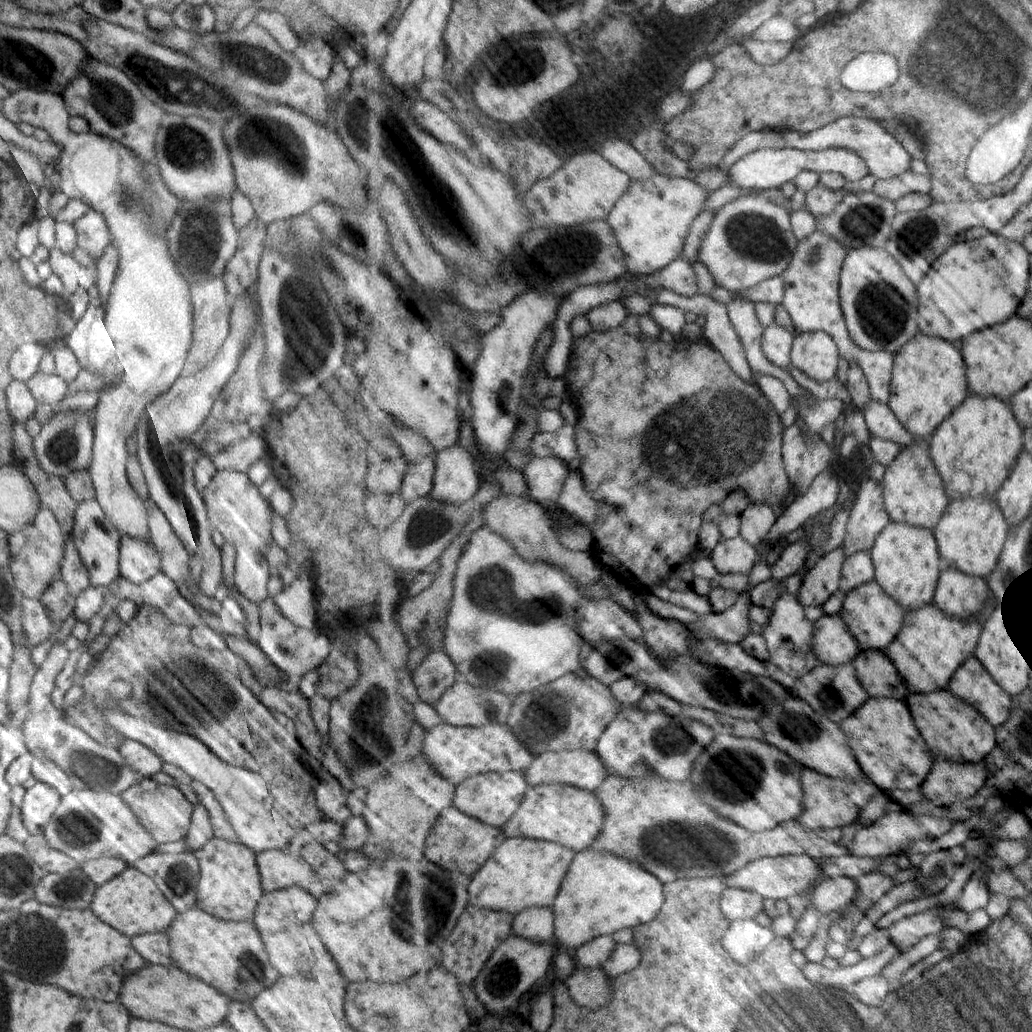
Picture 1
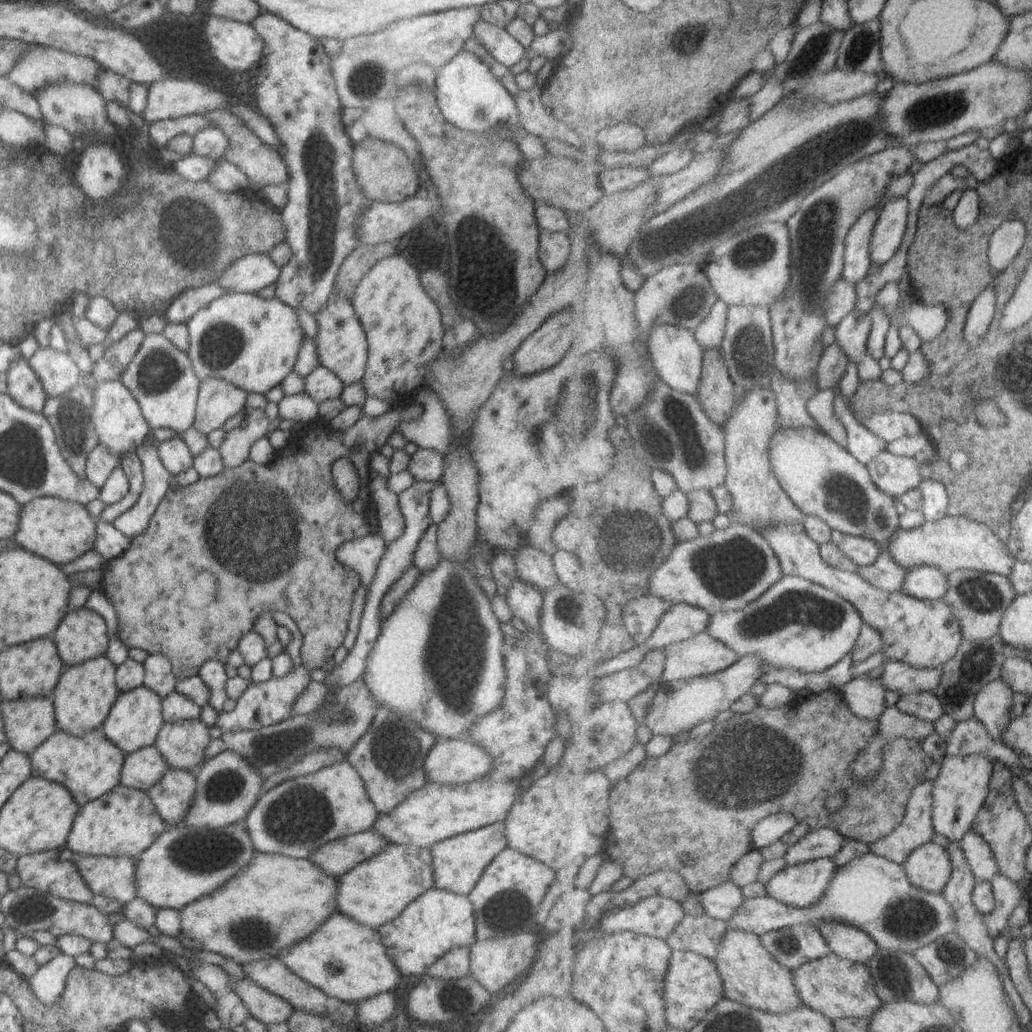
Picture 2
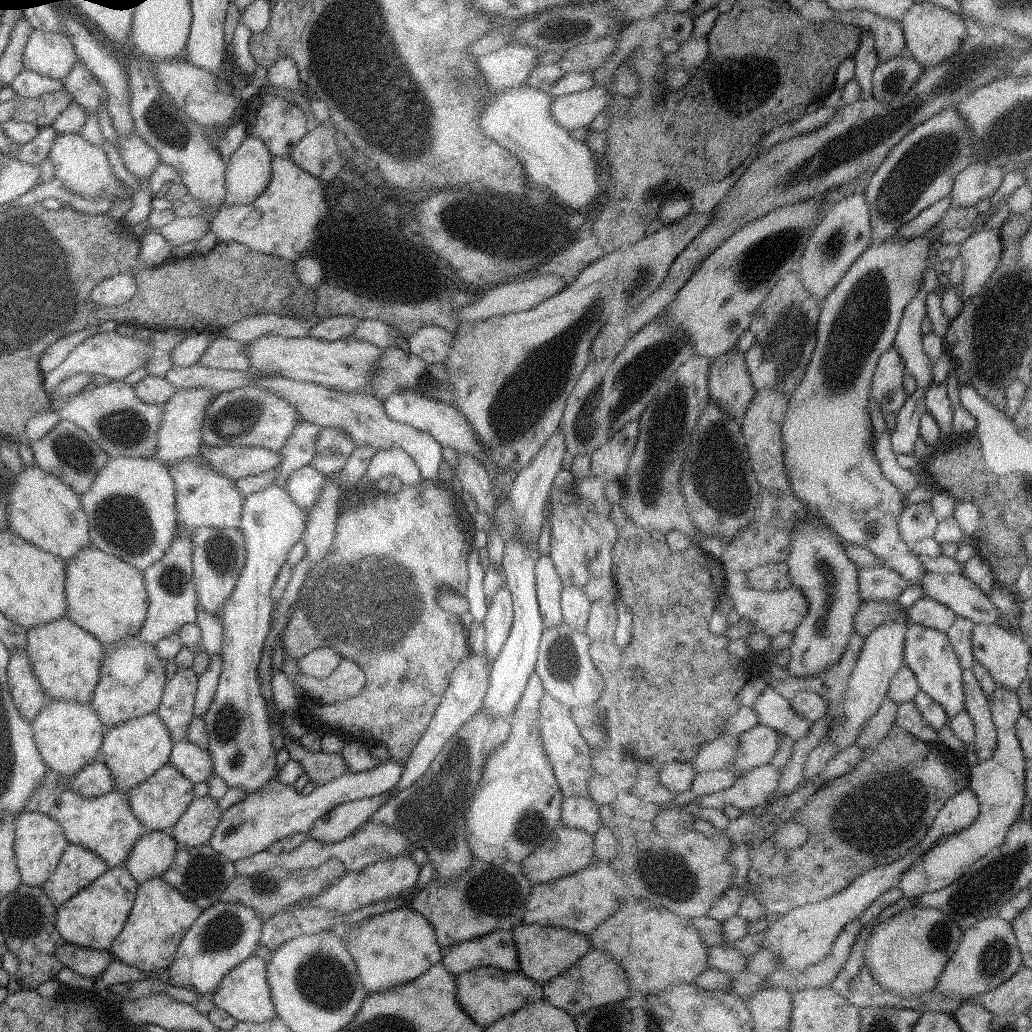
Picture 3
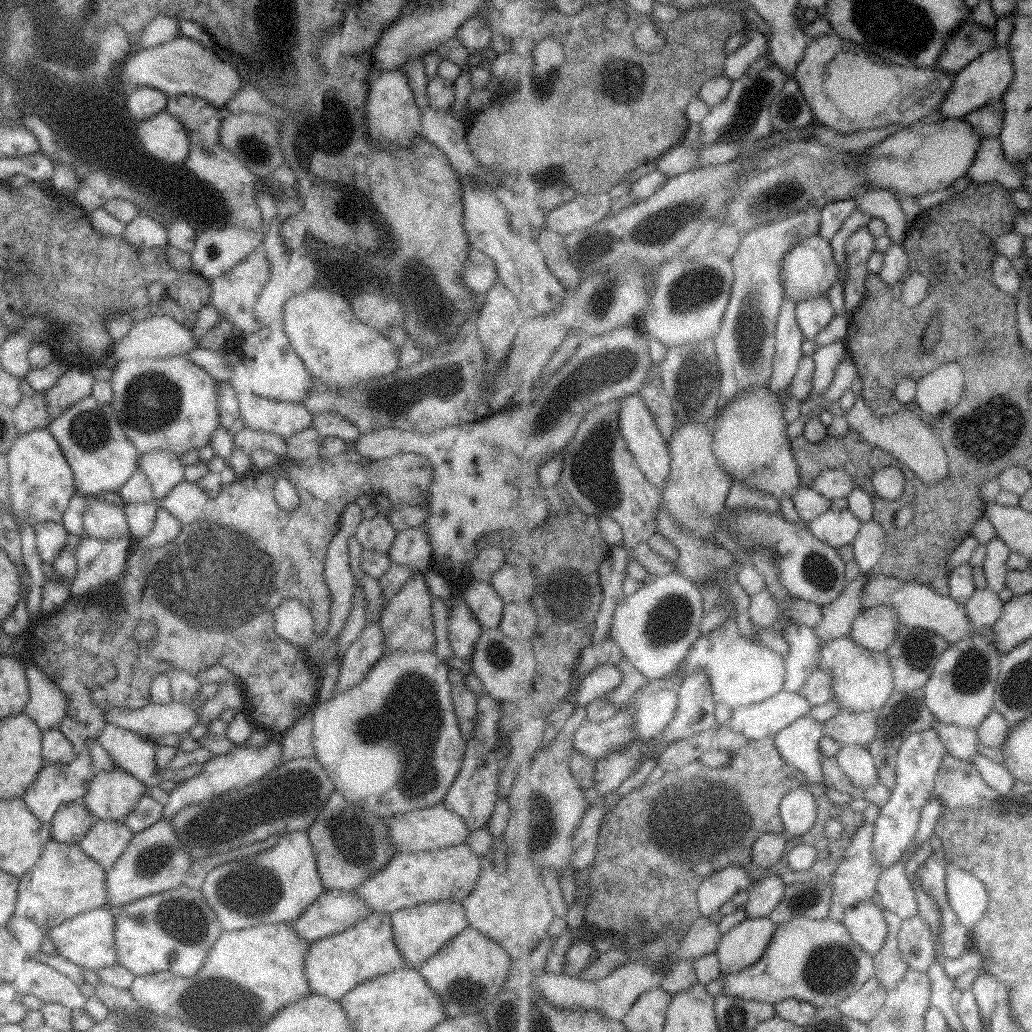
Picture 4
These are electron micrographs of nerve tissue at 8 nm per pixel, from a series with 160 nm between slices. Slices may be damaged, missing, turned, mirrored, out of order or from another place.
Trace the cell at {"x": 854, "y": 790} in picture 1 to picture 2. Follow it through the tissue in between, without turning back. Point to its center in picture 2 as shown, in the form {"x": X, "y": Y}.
{"x": 113, "y": 877}

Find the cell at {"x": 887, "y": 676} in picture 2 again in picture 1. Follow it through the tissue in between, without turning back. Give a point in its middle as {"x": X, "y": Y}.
{"x": 34, "y": 624}

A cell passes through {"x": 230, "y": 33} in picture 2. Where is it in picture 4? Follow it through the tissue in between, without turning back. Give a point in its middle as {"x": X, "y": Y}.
{"x": 161, "y": 135}

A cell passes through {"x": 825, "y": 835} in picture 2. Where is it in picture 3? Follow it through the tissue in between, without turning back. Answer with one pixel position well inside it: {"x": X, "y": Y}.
{"x": 1001, "y": 786}

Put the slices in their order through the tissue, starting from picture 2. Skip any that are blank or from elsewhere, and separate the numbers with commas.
2, 4, 1, 3

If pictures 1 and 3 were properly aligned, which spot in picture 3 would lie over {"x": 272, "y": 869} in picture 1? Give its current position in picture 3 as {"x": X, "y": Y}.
{"x": 780, "y": 1027}

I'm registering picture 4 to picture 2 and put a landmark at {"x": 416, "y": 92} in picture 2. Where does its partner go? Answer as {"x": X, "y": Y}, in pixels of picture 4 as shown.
{"x": 331, "y": 136}

